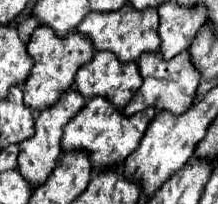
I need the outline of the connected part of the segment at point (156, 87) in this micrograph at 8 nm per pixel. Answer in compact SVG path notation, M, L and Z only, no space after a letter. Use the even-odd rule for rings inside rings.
M147 51L141 55L137 65L139 65L139 71L143 77L143 85L133 95L129 105L123 109L125 115L139 113L149 105L153 105L157 111L171 109L171 113L175 113L175 115L187 111L187 107L191 107L195 93L197 93L197 87L199 87L199 81L201 81L201 73L193 65L189 51L183 51L181 55L175 55L173 59L163 59L163 55L159 55L159 51Z

